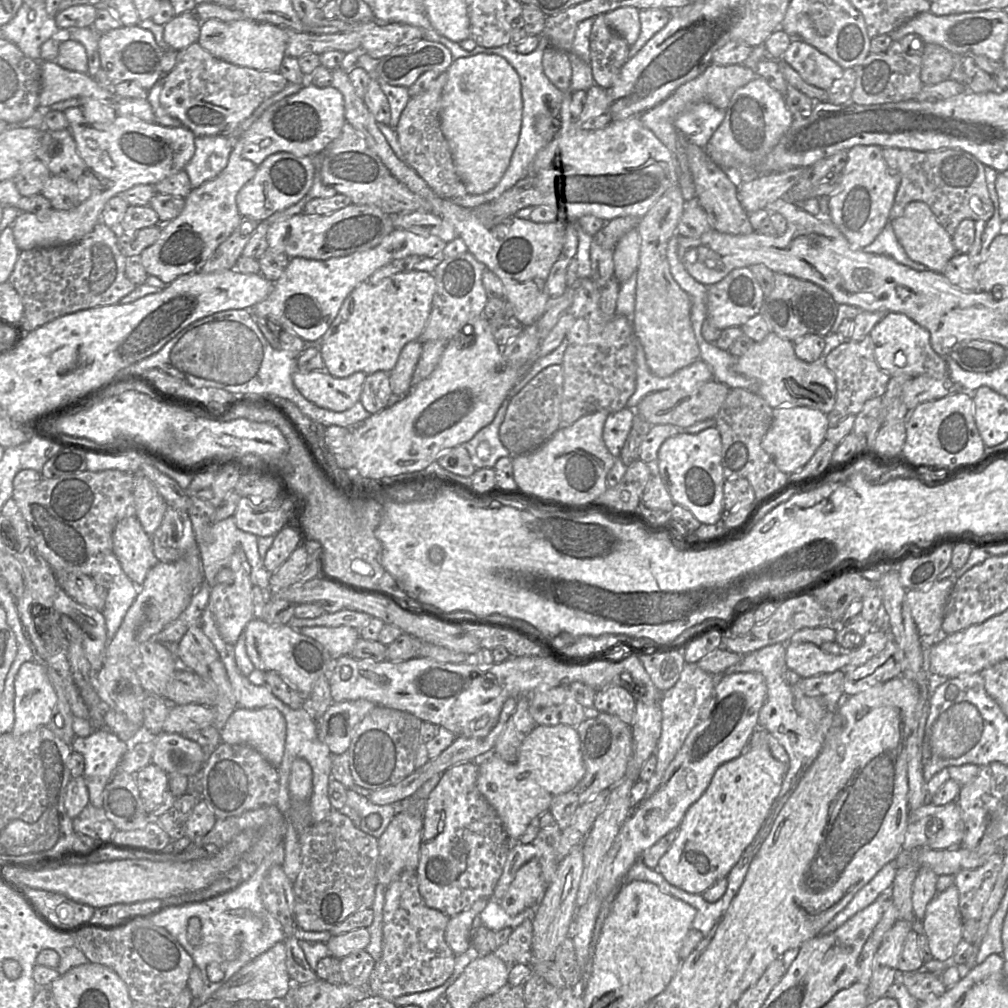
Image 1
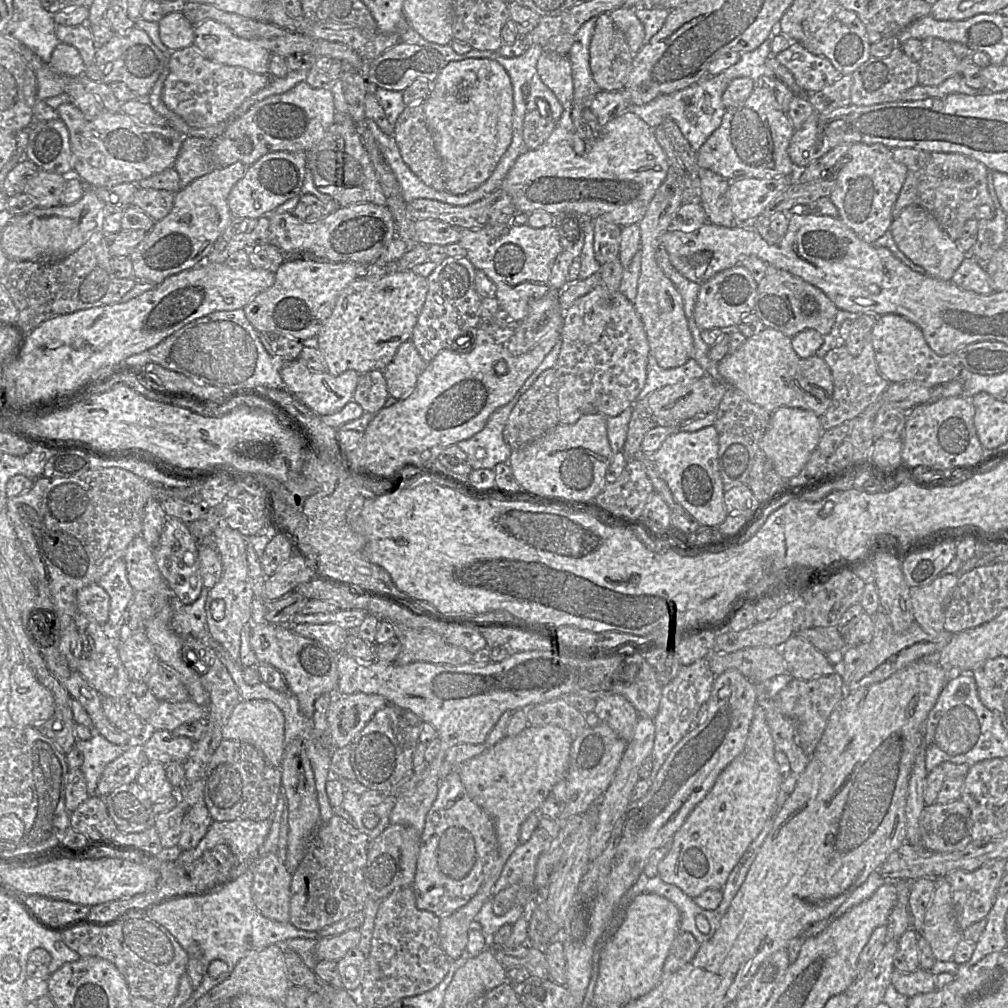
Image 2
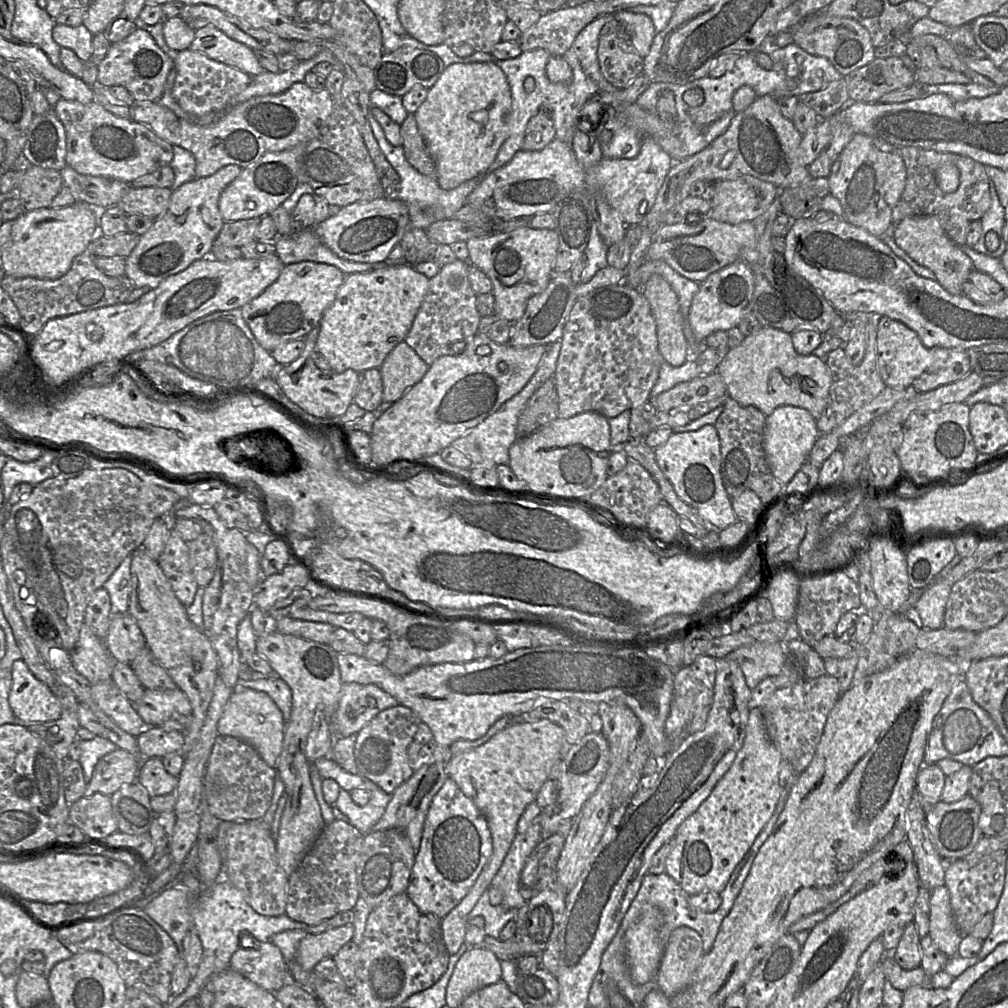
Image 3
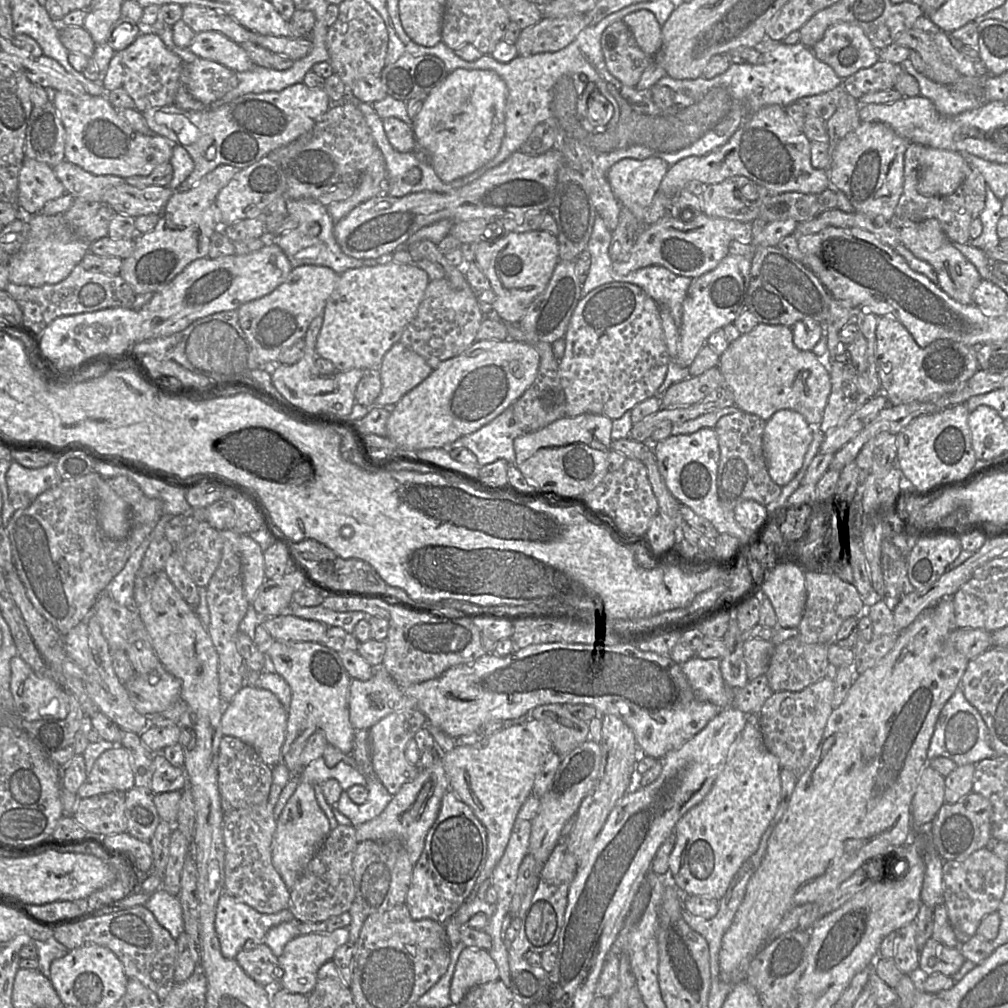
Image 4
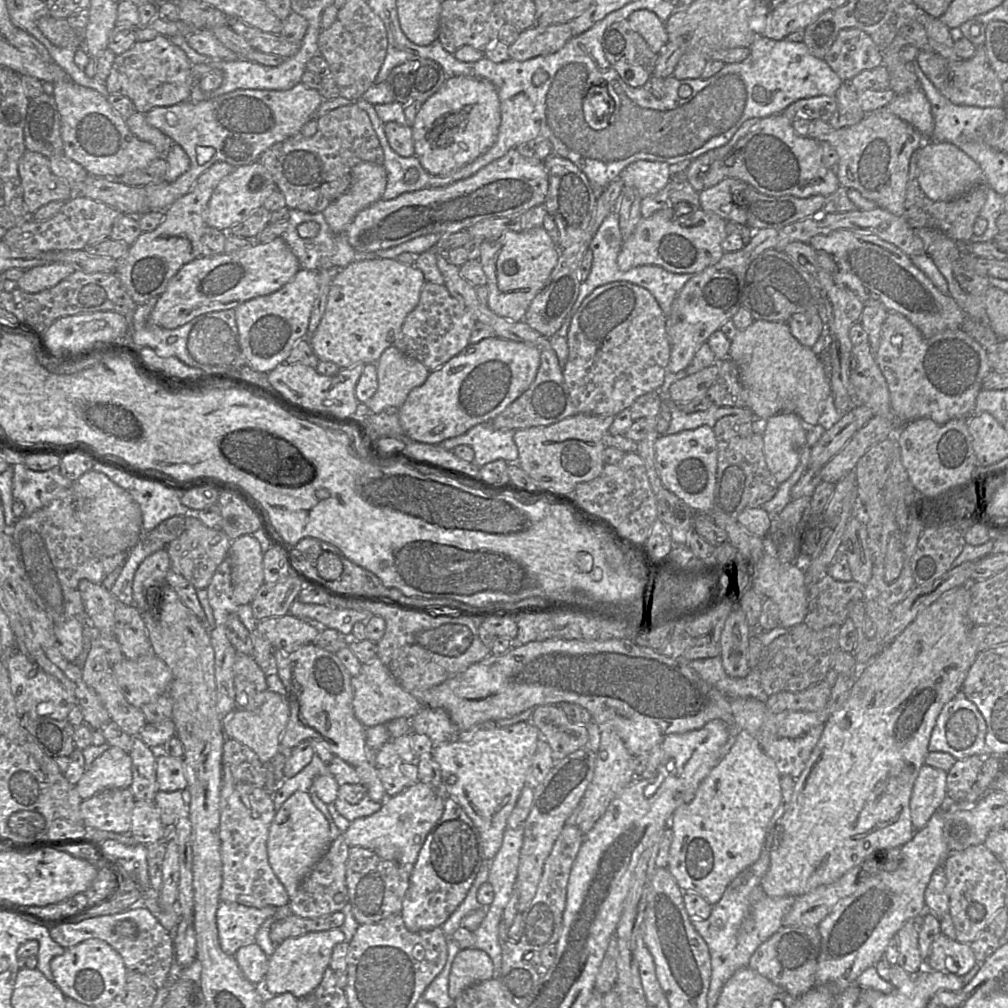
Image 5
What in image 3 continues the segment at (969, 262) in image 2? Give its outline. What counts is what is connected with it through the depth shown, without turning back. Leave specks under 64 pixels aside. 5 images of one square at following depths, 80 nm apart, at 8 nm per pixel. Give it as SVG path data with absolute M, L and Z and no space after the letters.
M976 269L970 272L961 287L962 294L981 305L999 301L1006 292L992 277Z

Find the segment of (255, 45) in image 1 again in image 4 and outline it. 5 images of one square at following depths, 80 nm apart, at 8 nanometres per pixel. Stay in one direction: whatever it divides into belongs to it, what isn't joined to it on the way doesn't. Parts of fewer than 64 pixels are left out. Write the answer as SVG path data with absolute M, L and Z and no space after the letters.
M219 32L196 33L188 49L197 57L219 63L236 73L248 71L254 66L239 44Z

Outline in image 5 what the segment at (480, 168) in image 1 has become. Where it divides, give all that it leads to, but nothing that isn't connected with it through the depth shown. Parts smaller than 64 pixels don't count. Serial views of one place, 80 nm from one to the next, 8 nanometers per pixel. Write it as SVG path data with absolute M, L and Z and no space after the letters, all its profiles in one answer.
M467 76L447 78L439 90L423 103L411 126L415 156L430 174L448 175L486 153L496 142L500 123L500 100L494 84L485 79Z

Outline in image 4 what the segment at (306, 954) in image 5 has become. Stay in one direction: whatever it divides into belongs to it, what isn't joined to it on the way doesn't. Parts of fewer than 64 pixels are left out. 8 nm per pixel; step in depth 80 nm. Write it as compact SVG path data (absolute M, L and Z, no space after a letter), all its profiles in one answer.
M348 928L296 936L285 945L278 957L280 975L276 987L291 993L309 995L315 987L319 968L327 961L332 961L336 949L347 942L349 942Z

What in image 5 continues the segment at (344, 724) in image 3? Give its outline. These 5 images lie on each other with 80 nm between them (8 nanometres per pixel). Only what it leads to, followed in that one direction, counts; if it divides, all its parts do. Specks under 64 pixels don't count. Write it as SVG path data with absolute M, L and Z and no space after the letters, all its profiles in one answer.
M378 657L362 664L359 674L351 678L351 685L353 688L354 714L366 728L387 723L397 718L411 718L422 708L422 703L400 686Z

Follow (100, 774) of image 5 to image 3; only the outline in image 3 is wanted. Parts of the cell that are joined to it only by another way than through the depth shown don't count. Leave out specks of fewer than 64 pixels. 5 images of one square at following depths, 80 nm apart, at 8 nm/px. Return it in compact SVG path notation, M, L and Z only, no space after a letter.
M116 748L97 762L84 797L91 797L95 793L110 796L121 787L133 784L137 781L140 764L138 757Z

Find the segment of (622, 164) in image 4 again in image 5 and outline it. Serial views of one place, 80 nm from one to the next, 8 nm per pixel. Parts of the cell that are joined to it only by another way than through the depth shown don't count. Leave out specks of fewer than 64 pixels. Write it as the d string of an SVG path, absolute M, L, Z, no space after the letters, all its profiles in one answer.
M639 160L629 164L618 177L624 186L637 189L642 198L656 194L670 180L670 165L665 162Z

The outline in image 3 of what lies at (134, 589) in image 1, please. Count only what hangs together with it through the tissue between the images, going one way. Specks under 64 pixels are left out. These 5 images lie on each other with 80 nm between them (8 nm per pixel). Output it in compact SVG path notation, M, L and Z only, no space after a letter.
M128 555L103 584L102 588L107 590L110 596L111 616L128 612L131 592L131 560L132 555Z

